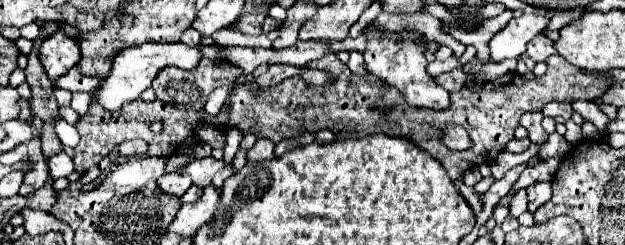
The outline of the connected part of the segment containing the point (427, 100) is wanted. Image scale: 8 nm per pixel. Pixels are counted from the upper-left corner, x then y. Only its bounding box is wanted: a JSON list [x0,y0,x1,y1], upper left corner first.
[362,25,450,109]

